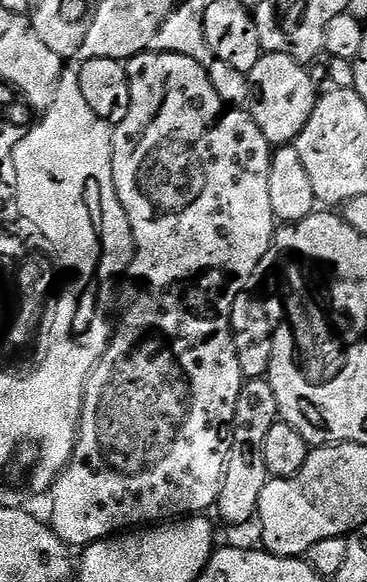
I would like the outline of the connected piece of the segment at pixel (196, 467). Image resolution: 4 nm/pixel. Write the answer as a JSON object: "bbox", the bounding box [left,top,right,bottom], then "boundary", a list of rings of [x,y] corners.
{"bbox":[50,51,278,549],"boundary":[[[148,51],[145,55],[135,55],[133,59],[127,60],[126,66],[130,81],[130,113],[126,113],[121,123],[115,124],[112,133],[112,176],[118,201],[122,201],[122,209],[126,209],[126,217],[130,221],[136,256],[128,266],[118,291],[120,320],[115,320],[112,339],[108,343],[106,353],[92,370],[84,390],[80,431],[76,435],[76,448],[72,450],[72,459],[50,488],[51,529],[72,549],[89,547],[99,539],[110,539],[129,529],[159,525],[165,521],[208,513],[215,508],[218,493],[222,489],[226,461],[232,448],[238,393],[245,380],[232,340],[232,306],[237,297],[249,290],[248,282],[257,278],[258,265],[272,247],[272,238],[278,230],[274,209],[270,209],[270,161],[273,144],[268,143],[266,137],[262,137],[262,129],[258,129],[247,110],[227,111],[224,108],[227,107],[225,100],[216,92],[213,76],[208,76],[209,68],[194,61],[194,57],[171,55],[168,51]]]}

